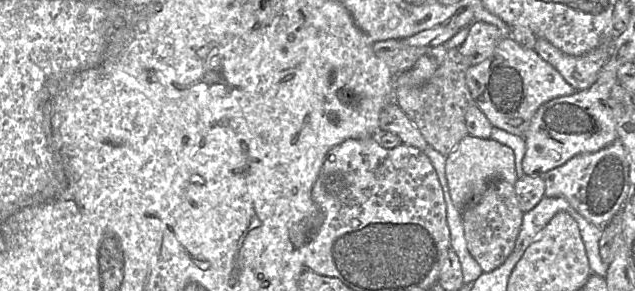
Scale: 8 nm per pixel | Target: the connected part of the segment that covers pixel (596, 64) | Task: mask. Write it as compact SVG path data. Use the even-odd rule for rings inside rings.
M539 37L534 51L553 66L575 91L583 91L598 79L610 57L611 41L613 40L606 40L582 55L572 56L556 48L545 38Z

